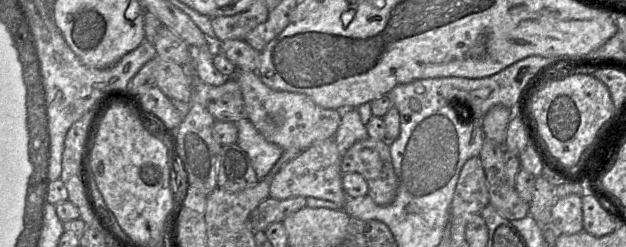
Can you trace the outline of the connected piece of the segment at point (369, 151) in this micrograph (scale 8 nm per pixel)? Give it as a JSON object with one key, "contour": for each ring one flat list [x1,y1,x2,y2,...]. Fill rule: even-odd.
{"contour":[[367,138,356,142,342,158,341,172,359,173,368,184,368,195,380,206,391,204,397,194,390,143]]}

